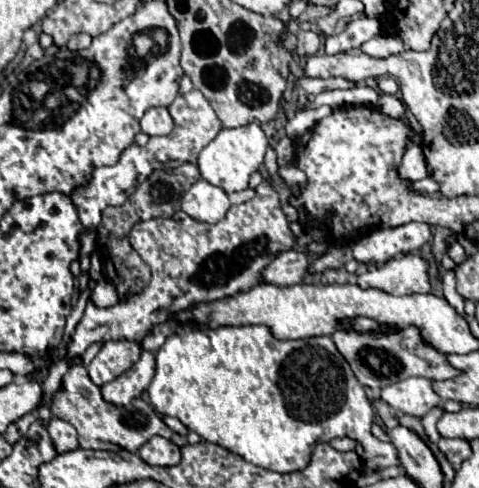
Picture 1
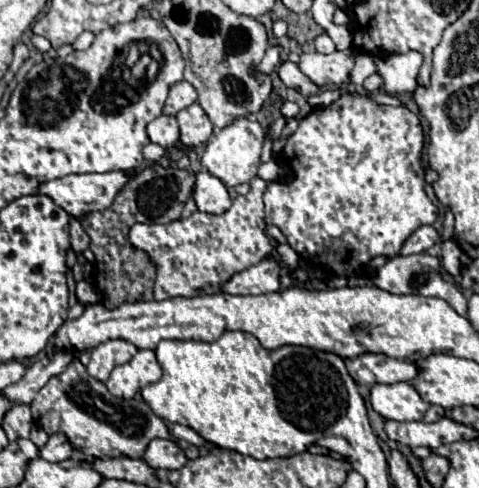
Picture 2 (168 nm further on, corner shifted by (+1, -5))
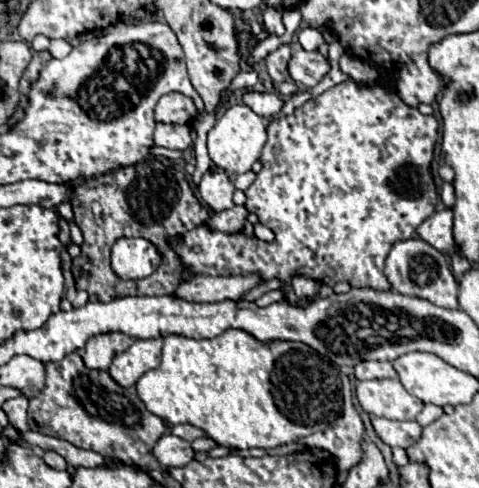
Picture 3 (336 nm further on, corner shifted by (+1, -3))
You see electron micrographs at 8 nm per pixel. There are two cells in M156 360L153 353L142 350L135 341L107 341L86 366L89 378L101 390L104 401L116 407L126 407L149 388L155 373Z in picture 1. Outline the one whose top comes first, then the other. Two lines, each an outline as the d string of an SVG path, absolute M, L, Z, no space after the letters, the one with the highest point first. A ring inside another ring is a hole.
M107 341L86 366L89 378L97 387L103 387L132 369L141 352L141 344L135 341Z
M142 350L139 361L129 369L111 381L100 387L104 401L116 407L126 407L149 388L149 384L155 373L156 360L153 353Z

